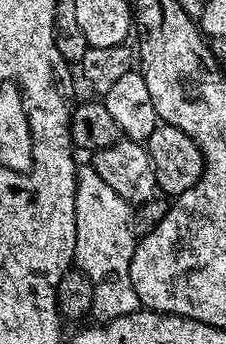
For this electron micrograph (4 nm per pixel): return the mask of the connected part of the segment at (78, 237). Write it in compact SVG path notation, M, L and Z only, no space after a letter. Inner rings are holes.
M81 163L77 167L77 180L71 193L71 257L75 260L76 268L80 269L87 279L91 279L93 288L92 316L98 322L104 323L111 319L119 319L123 315L131 315L142 308L139 295L135 295L135 287L131 287L131 259L135 238L129 226L131 206L124 201L107 183L99 171L91 163Z

